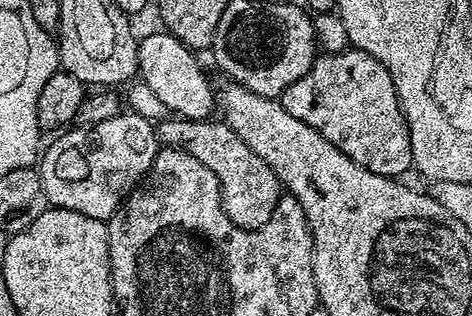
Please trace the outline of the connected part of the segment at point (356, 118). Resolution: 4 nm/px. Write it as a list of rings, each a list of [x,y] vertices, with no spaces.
[[[348,47],[342,53],[315,56],[314,65],[308,71],[308,75],[304,75],[296,83],[292,83],[292,87],[285,89],[280,100],[284,111],[288,111],[288,115],[300,119],[300,123],[308,123],[312,131],[320,131],[320,135],[324,135],[324,139],[328,139],[332,147],[344,151],[344,155],[360,163],[360,167],[376,175],[395,179],[401,178],[403,176],[401,173],[411,172],[414,163],[412,143],[402,108],[398,102],[398,92],[392,75],[388,75],[384,63],[372,59],[372,55]]]

